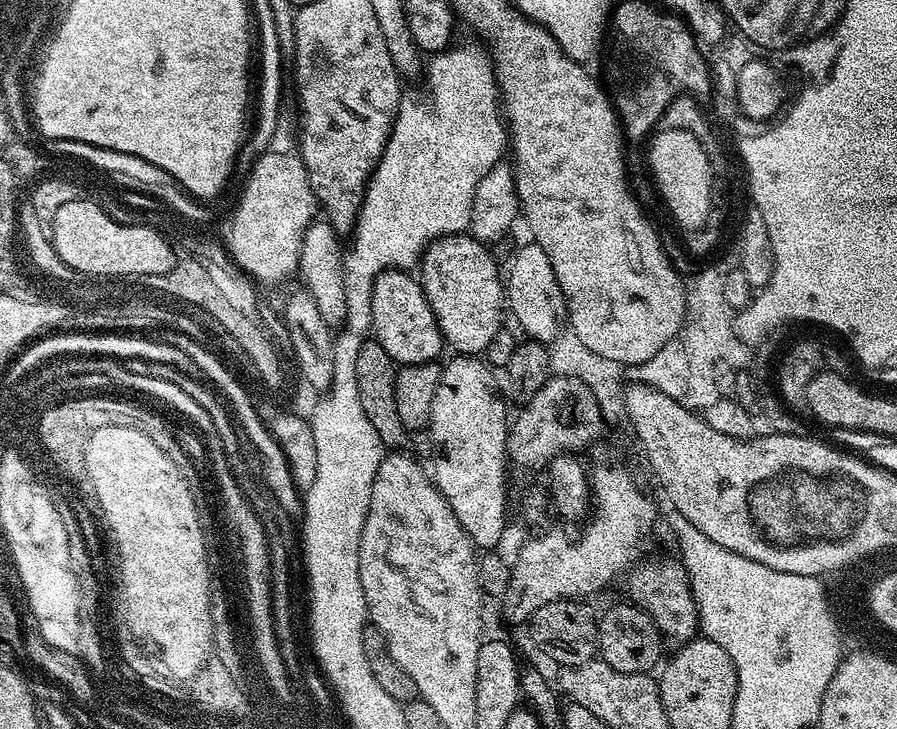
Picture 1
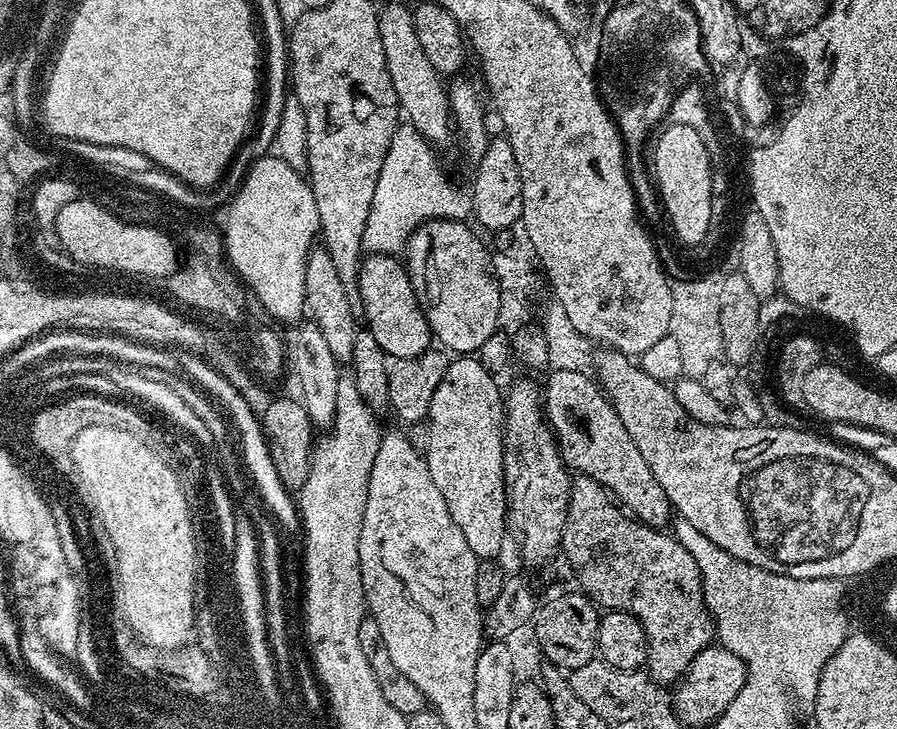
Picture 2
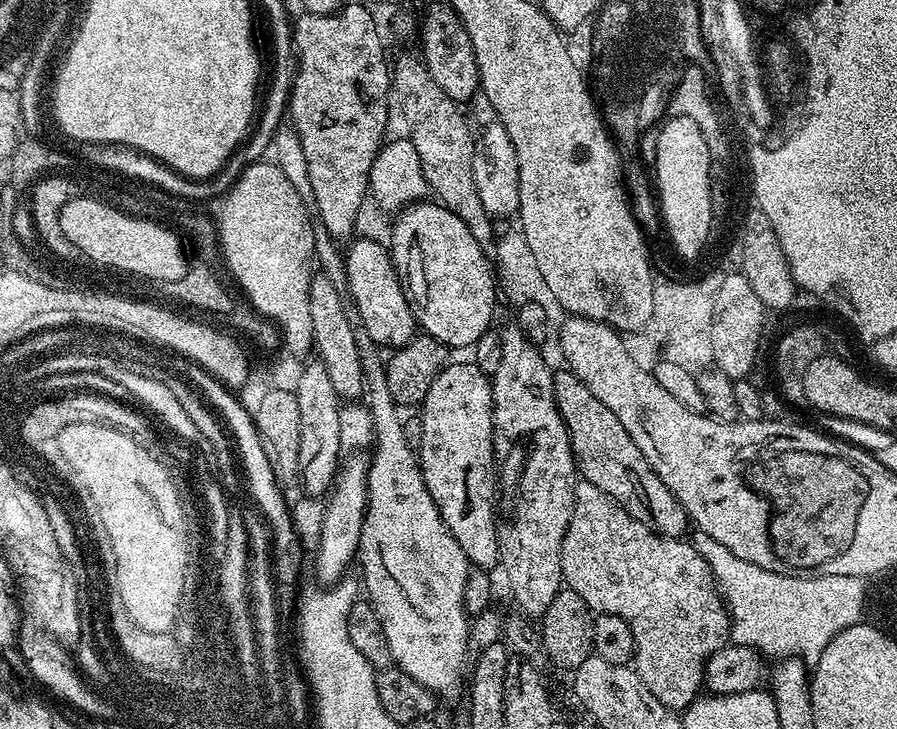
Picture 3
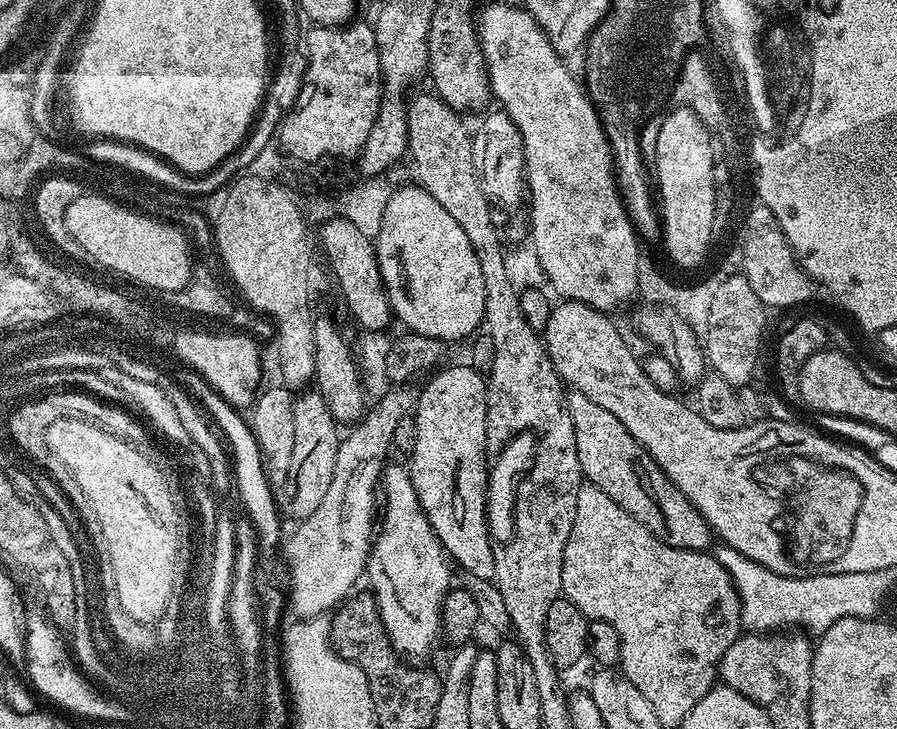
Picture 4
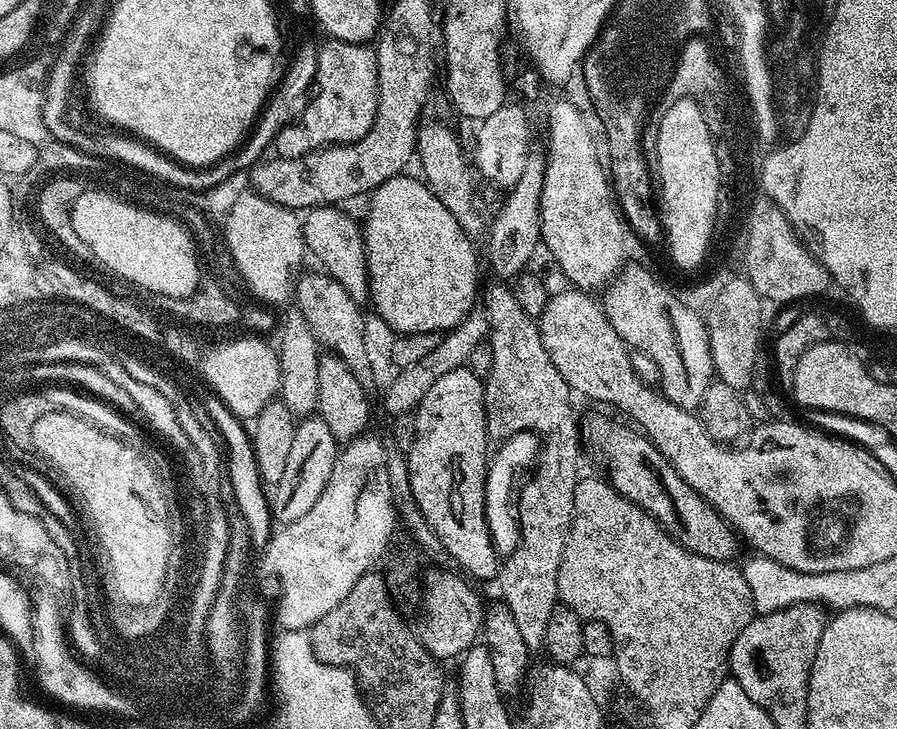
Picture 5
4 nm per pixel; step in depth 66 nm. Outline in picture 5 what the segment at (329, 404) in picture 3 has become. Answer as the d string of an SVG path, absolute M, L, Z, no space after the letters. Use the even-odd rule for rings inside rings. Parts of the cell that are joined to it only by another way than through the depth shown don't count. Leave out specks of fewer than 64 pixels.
M319 414L305 416L297 423L282 482L274 486L270 496L272 519L277 525L298 522L298 518L310 514L322 490L326 490L326 482L330 482L330 470L334 470L337 451L338 442L334 434L330 434L330 426L326 426L323 416Z

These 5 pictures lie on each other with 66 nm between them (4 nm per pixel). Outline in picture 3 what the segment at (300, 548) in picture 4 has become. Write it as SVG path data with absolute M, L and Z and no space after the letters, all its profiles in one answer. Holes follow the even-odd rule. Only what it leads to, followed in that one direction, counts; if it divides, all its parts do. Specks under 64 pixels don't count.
M356 454L353 460L345 459L338 475L334 480L334 487L327 497L320 517L320 545L316 548L316 576L321 585L331 586L345 575L348 563L355 561L360 546L364 511L368 509L368 462L369 457Z

